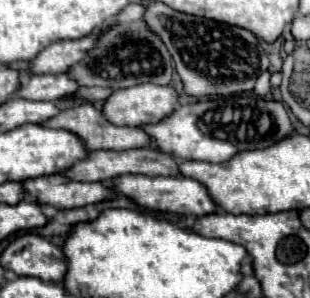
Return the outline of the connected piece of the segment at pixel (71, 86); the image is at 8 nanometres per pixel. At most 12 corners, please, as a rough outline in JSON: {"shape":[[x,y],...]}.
{"shape":[[43,74],[21,84],[27,100],[61,100],[79,92],[69,74]]}

